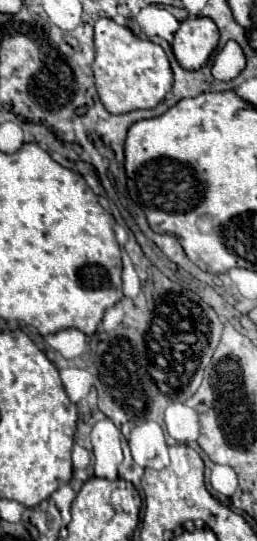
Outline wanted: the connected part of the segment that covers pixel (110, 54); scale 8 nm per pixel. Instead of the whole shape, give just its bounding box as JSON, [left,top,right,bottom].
[93,18,173,114]

